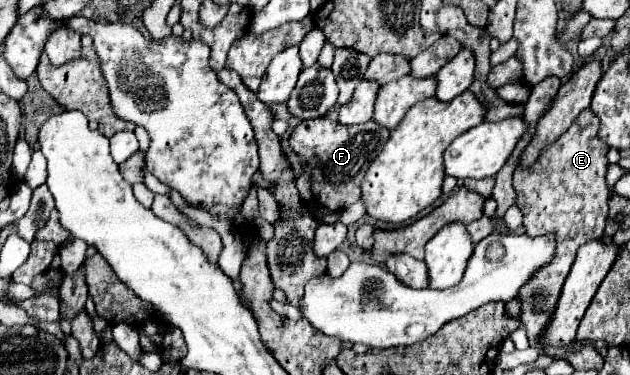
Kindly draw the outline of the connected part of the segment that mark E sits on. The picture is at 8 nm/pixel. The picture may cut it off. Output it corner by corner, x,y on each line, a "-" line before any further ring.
591,109
581,111
581,115
575,119
575,123
569,127
565,135
557,139
529,169
517,169
513,175
513,187
517,191
517,207
523,213
523,225
525,233
545,235
555,231
557,235
557,249
555,259
543,271
537,271
535,279
519,291
519,297
523,299
521,307
521,321
527,329
529,343
537,347
539,351
547,355
559,357
559,349
553,347
541,347
537,343
539,333
547,325
551,311
555,309
555,303
559,299
559,291
563,287
565,277
569,275
569,269
575,261
577,249
591,241
593,237
603,235
605,217
607,217
607,199
611,197
611,191
605,185
605,169
609,165
607,151
609,147
599,139
599,117

